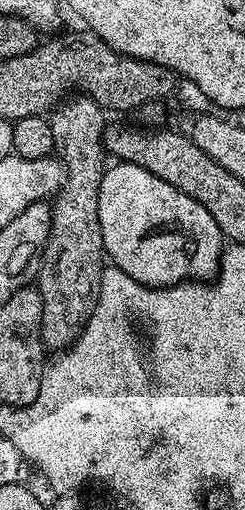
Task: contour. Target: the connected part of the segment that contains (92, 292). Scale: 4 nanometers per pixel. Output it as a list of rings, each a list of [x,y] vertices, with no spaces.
[[[75,95],[64,100],[49,117],[55,136],[55,153],[58,160],[62,161],[65,172],[63,186],[53,201],[51,238],[41,254],[37,278],[37,288],[43,300],[41,335],[48,350],[66,351],[78,339],[97,307],[101,291],[105,254],[97,199],[101,195],[101,179],[105,168],[103,130],[109,124],[108,118],[103,116],[103,106],[92,97]]]

